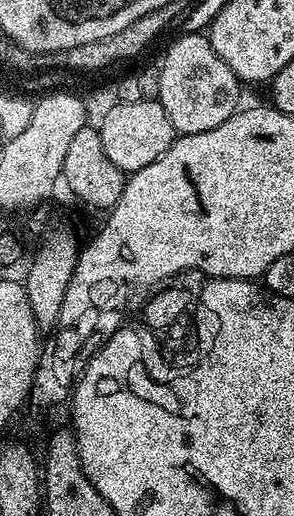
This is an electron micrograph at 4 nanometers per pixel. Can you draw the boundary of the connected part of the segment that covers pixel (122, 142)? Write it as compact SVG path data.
M140 99L136 104L113 103L114 107L102 118L102 126L97 127L100 144L104 146L104 156L116 164L127 175L135 174L140 168L148 168L174 143L176 131L172 121L158 100Z

